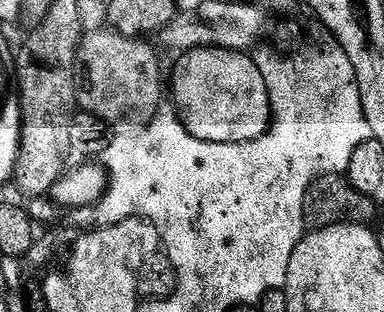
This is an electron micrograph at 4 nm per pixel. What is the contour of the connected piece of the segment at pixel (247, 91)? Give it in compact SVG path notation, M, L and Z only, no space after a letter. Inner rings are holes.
M210 45L190 50L185 57L183 115L190 133L205 143L252 143L264 138L275 114L266 72L257 68L254 56Z

